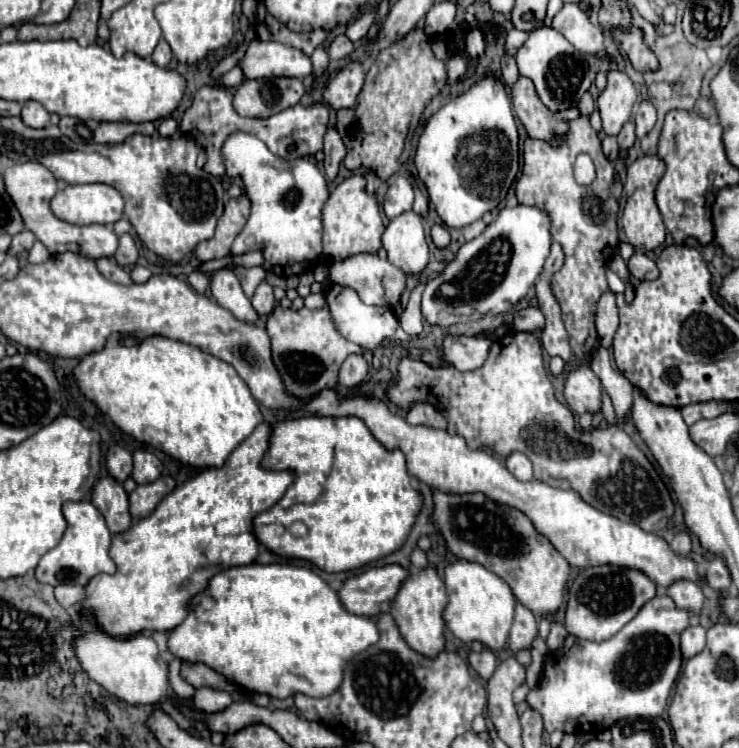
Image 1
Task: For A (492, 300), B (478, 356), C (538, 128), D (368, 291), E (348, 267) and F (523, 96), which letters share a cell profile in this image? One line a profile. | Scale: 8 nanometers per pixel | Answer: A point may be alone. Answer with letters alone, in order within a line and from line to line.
A
B
C F
D E

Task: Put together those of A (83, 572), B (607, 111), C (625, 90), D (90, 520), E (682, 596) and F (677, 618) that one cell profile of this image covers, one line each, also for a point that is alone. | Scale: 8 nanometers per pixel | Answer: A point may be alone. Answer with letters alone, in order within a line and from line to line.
A D
B C
E
F

